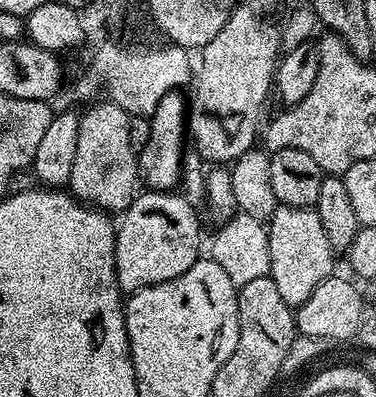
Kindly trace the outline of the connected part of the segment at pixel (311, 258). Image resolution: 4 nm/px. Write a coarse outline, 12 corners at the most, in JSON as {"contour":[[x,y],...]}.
{"contour":[[276,206],[273,285],[292,309],[331,278],[337,252],[309,207]]}

